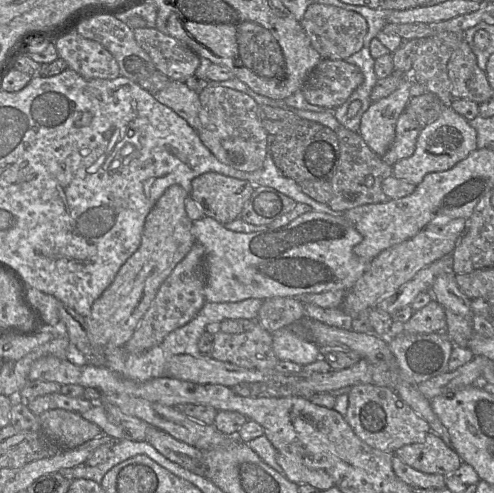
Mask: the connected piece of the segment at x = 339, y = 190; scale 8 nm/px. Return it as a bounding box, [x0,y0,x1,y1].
[278,100,392,212]

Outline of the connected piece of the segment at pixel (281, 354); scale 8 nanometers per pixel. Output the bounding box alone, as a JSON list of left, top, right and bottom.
[272,327,320,366]

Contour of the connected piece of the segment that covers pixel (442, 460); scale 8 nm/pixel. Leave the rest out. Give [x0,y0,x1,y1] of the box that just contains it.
[393,431,463,476]

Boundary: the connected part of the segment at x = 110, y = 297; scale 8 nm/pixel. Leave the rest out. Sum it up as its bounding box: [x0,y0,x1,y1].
[84,184,194,348]

